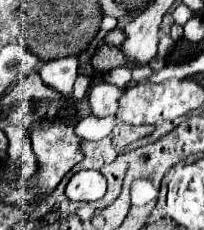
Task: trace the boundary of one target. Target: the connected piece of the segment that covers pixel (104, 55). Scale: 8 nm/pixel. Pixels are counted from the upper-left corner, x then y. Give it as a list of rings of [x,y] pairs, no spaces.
[[[101,45],[93,57],[93,67],[97,71],[111,71],[115,67],[127,67],[127,69],[135,69],[141,65],[133,65],[131,61],[127,61],[127,57],[121,53],[119,47],[109,47],[109,45]]]

